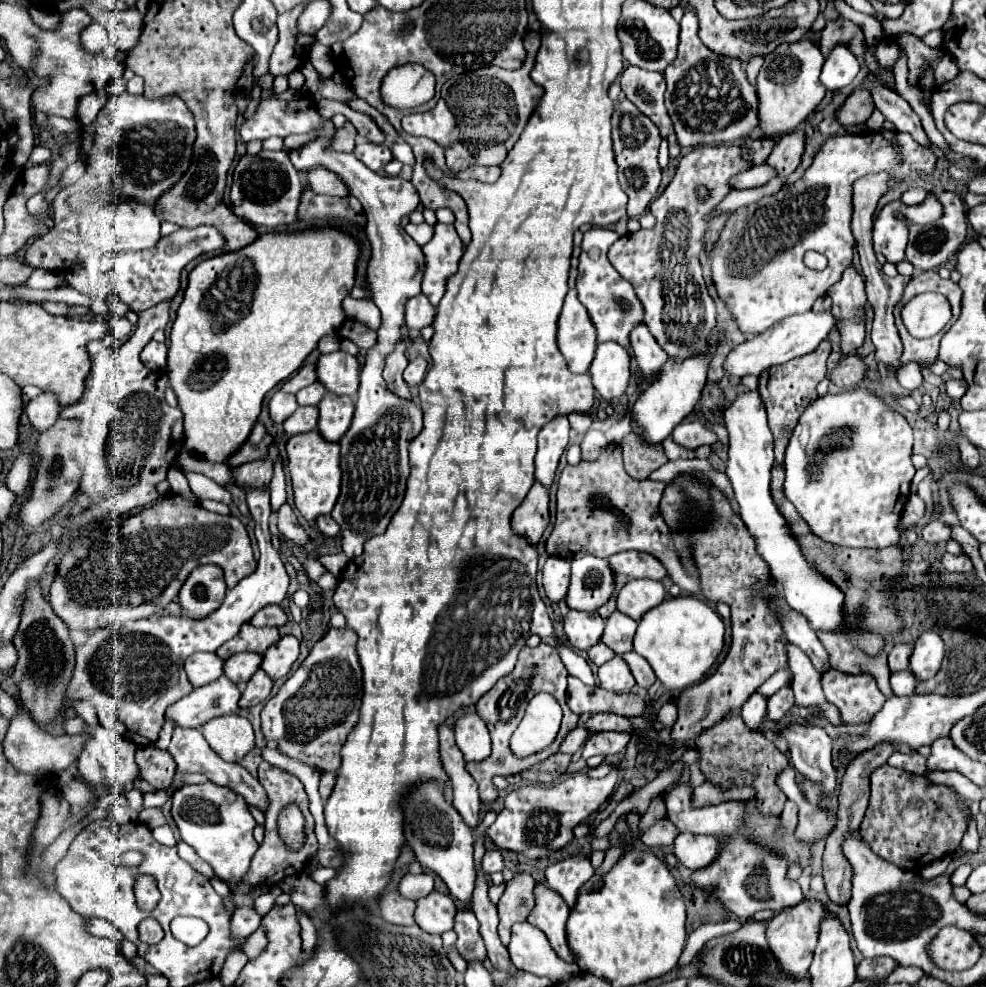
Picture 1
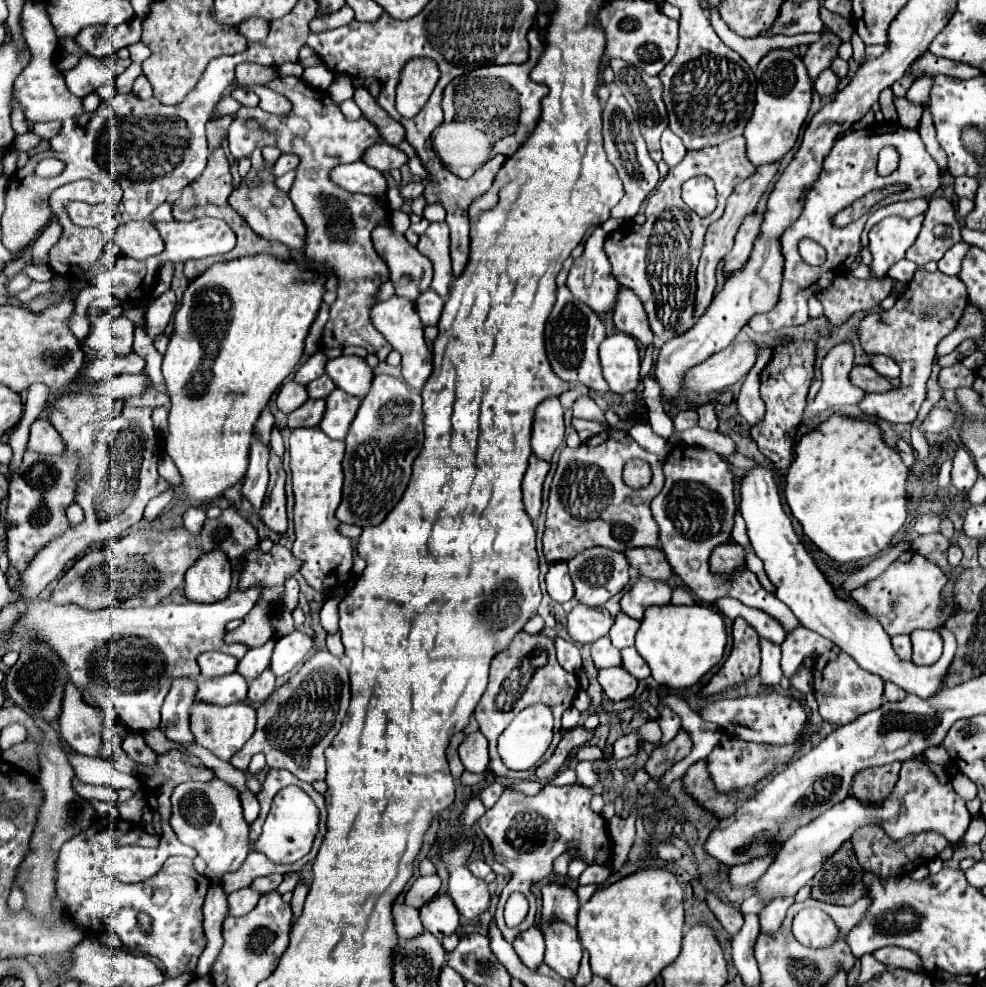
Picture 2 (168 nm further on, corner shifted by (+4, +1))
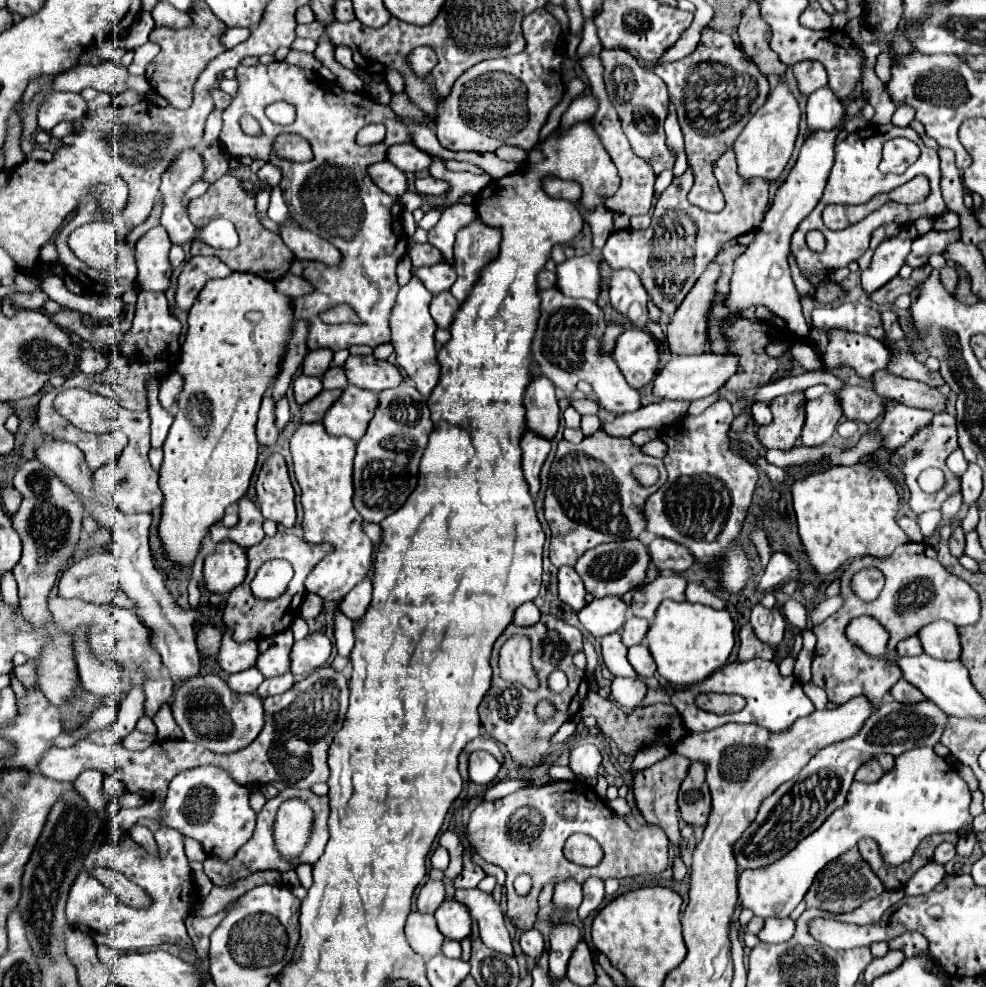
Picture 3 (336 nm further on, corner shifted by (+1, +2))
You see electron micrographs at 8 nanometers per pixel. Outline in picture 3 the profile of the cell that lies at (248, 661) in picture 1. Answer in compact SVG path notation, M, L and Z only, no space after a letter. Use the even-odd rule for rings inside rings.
M284 630L274 636L274 644L256 660L256 668L264 674L264 678L274 678L288 672L292 644L294 644L292 630Z

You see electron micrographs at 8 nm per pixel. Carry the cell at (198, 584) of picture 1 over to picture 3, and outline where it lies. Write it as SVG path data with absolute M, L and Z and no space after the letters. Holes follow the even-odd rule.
M224 540L204 560L204 588L224 596L244 582L246 568L246 550L236 542Z

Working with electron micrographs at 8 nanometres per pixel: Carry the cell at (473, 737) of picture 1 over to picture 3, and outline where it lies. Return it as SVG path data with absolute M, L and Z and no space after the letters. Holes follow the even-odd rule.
M484 750L472 752L468 758L468 772L474 784L490 784L496 778L498 770L500 770L500 762Z

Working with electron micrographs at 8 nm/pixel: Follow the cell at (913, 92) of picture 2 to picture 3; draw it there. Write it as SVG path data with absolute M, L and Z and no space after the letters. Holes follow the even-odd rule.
M902 104L902 106L898 106L898 110L894 112L892 124L894 124L894 126L908 126L908 124L914 120L914 114L916 114L916 110L914 110L912 106Z

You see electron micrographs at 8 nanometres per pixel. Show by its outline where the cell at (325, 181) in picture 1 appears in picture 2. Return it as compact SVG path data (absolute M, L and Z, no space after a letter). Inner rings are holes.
M355 161L349 165L337 165L333 169L331 179L341 185L343 189L349 189L353 193L367 193L367 195L383 195L387 191L387 179L379 169L369 167L363 161Z

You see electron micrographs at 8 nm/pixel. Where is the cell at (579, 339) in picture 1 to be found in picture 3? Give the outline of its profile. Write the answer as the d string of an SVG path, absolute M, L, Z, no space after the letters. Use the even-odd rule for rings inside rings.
M556 286L540 290L542 296L542 316L538 320L536 338L532 344L534 360L540 372L550 378L558 388L570 394L580 380L588 382L594 388L600 404L614 412L634 412L640 408L640 396L634 388L624 382L616 362L608 354L600 354L600 342L604 342L604 312L596 302L584 298L568 298Z

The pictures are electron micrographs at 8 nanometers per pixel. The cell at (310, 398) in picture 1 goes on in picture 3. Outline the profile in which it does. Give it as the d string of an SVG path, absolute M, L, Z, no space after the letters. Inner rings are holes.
M332 366L324 376L322 376L322 386L326 390L336 390L336 388L346 388L348 380L344 374L342 366Z

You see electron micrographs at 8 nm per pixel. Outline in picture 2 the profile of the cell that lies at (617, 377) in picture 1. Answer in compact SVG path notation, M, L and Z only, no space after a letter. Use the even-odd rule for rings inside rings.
M613 333L609 335L599 351L603 375L609 383L611 391L623 395L627 391L635 391L639 385L639 347L637 341L627 333Z

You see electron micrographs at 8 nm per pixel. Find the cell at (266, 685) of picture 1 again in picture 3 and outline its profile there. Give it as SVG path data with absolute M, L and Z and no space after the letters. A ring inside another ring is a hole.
M288 672L288 674L282 674L280 678L268 678L268 680L264 680L260 686L258 686L258 690L256 690L256 694L260 696L260 698L268 698L268 696L274 696L274 694L282 694L282 692L286 692L286 690L290 690L292 688L292 674Z

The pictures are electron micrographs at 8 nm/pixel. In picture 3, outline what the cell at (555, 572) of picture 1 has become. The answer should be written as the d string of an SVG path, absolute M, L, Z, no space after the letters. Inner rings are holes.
M562 566L558 570L558 594L564 604L568 604L572 610L580 610L584 606L584 584L576 570L572 566Z

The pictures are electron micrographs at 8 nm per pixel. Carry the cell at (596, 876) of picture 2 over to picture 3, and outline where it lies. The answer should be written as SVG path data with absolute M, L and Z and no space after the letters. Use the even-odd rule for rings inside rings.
M588 878L582 884L582 892L584 892L584 900L578 908L580 918L584 920L592 910L596 910L604 898L604 882L600 882L600 878Z

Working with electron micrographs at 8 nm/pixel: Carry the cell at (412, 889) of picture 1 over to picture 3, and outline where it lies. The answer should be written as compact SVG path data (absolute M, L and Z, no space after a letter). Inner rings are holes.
M428 880L416 898L418 912L428 912L434 914L434 910L444 902L444 884L440 880Z

